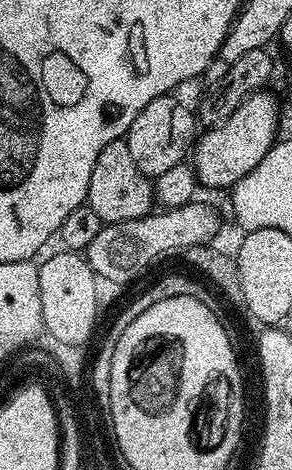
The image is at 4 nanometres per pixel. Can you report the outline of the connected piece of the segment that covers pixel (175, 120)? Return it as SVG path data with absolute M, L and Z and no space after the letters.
M175 95L159 96L134 118L126 137L126 143L130 150L130 158L134 158L134 166L143 176L155 178L165 170L185 163L186 157L193 151L194 141L198 136L198 120L192 112L180 100L175 100Z

